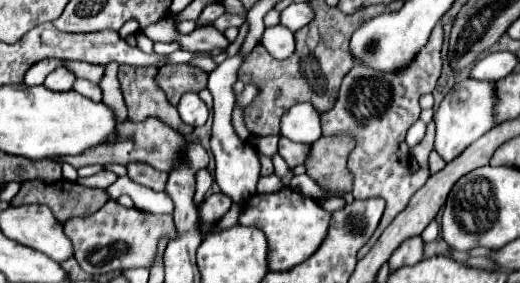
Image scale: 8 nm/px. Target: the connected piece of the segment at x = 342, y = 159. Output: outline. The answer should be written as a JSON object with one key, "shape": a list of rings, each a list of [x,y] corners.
{"shape":[[[339,133],[335,137],[323,135],[309,147],[309,155],[305,159],[307,175],[335,193],[351,189],[347,155],[353,147],[355,147],[355,139],[351,139],[347,133]]]}

